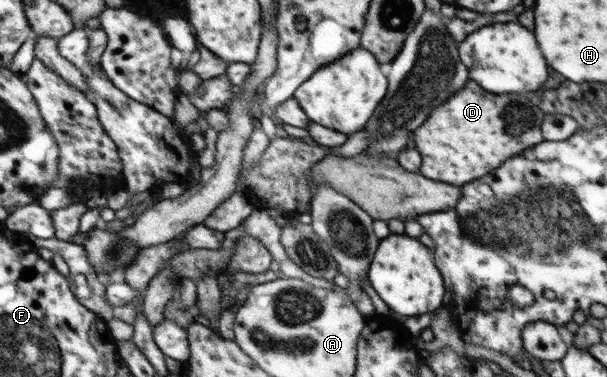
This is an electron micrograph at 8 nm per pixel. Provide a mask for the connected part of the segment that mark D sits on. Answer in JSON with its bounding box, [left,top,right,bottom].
[414,80,544,184]

